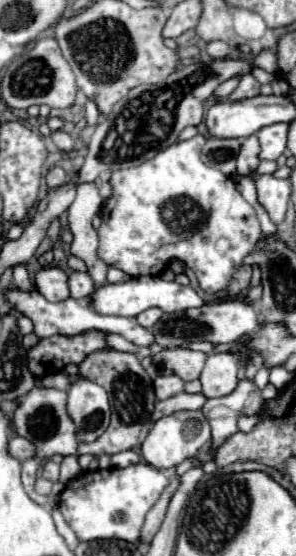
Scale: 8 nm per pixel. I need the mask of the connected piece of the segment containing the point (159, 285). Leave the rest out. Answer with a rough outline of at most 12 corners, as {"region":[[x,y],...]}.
{"region":[[133,277],[91,293],[97,313],[135,317],[203,307],[191,285]]}

